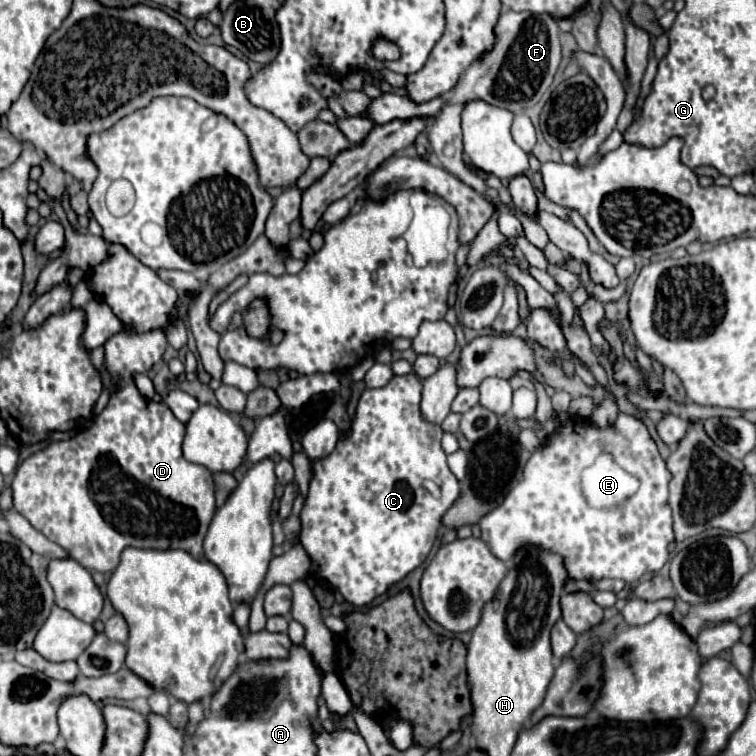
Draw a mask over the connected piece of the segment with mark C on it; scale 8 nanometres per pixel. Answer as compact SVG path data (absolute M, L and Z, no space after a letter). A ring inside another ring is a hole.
M415 373L395 375L379 389L365 389L355 411L351 435L341 439L329 457L313 465L315 475L301 511L301 545L313 565L319 567L319 575L357 607L371 603L389 585L401 581L425 561L435 543L443 513L459 497L459 481L449 471L447 455L441 449L443 429L421 417L419 401L421 381ZM425 481L433 481L441 493L433 495L425 487Z

